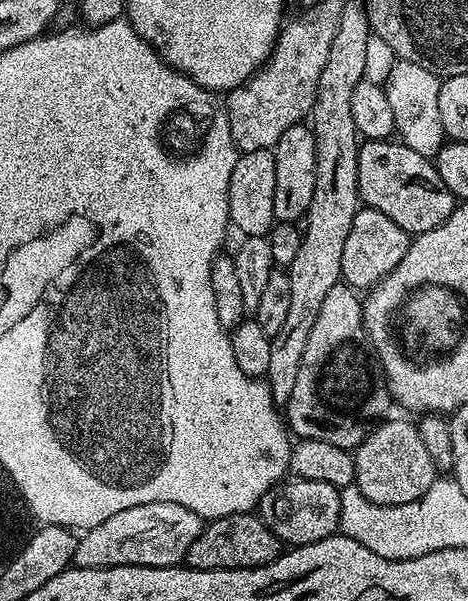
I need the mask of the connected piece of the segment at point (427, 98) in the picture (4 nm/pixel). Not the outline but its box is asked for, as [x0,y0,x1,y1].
[384,62,446,156]

